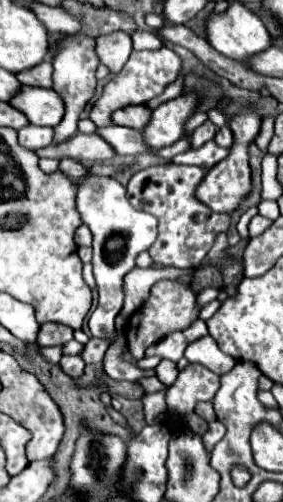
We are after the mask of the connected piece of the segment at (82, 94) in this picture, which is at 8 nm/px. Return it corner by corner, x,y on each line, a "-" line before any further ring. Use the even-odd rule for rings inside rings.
85,34
63,36
57,42
57,46
59,46
59,50
55,52
55,58
53,58
53,68
55,68
55,72
53,72
53,90
65,102
65,118
59,126
55,126
55,144
77,134
79,114
83,112
85,104
95,94
95,70
101,64
99,56
95,54
95,38
93,36
85,36

